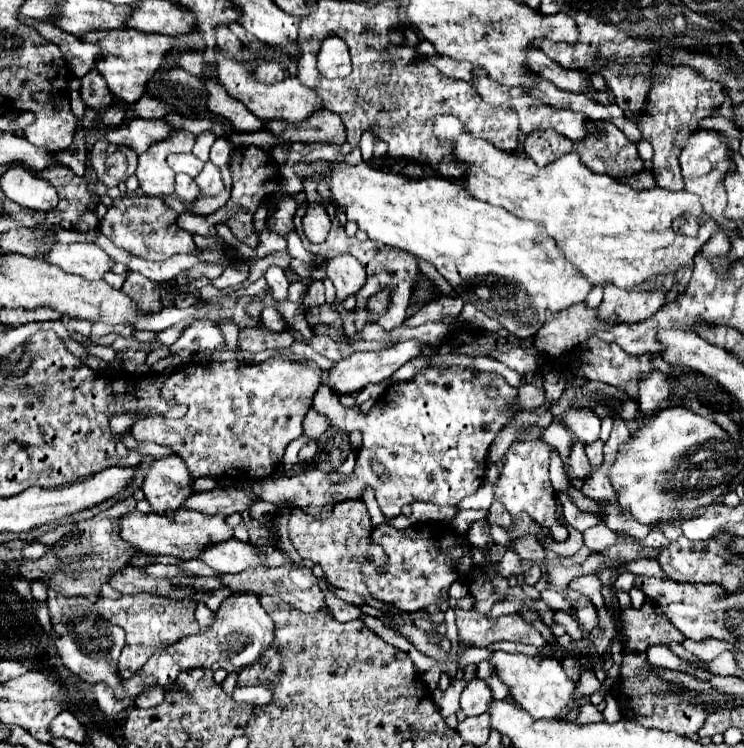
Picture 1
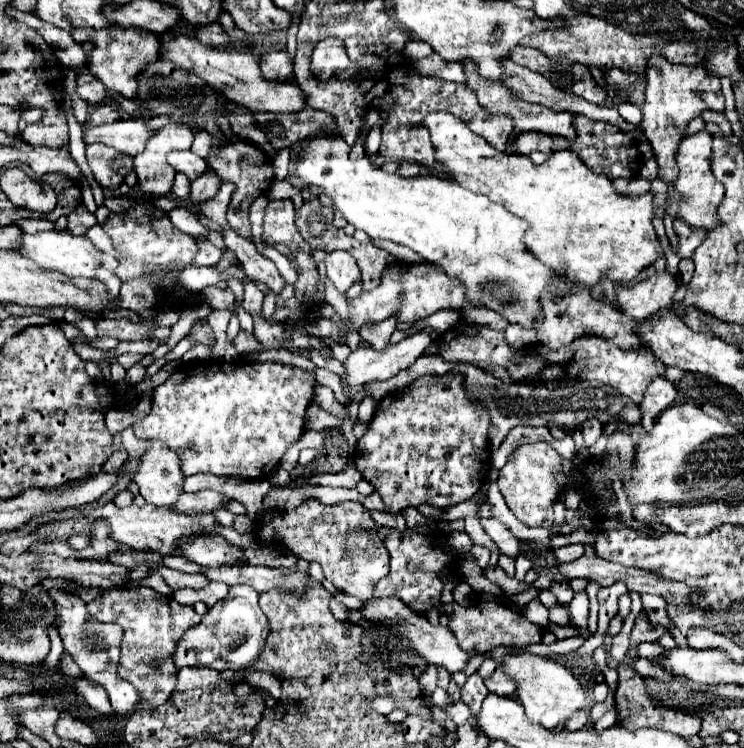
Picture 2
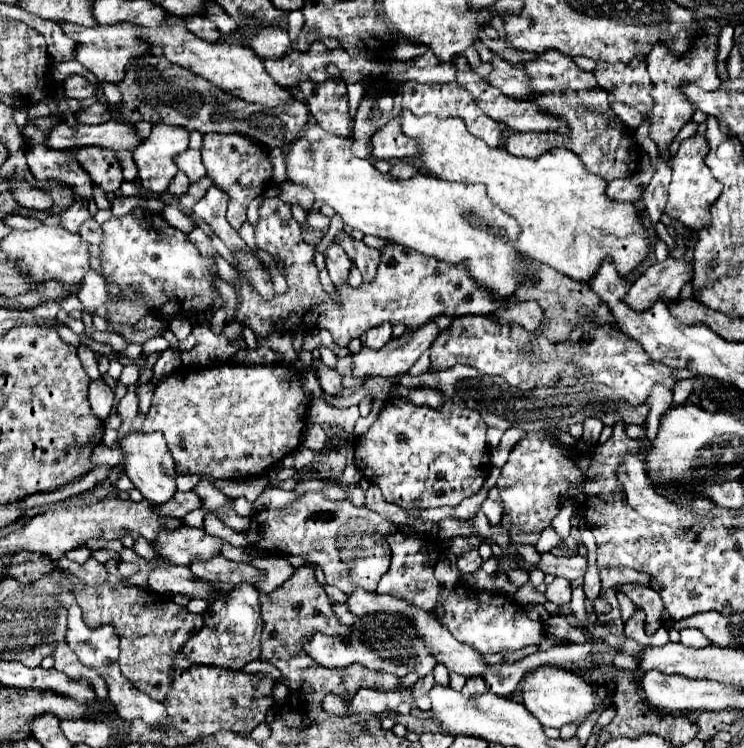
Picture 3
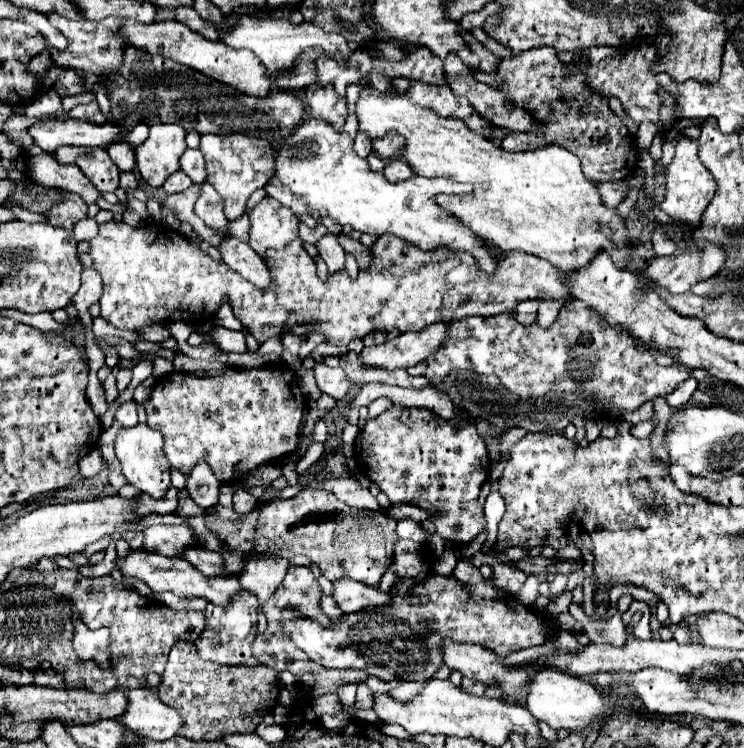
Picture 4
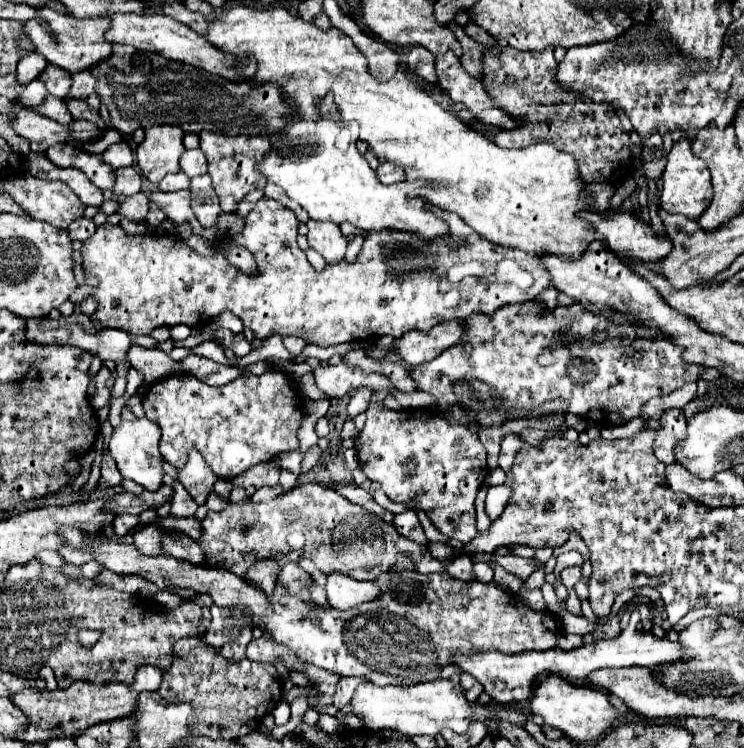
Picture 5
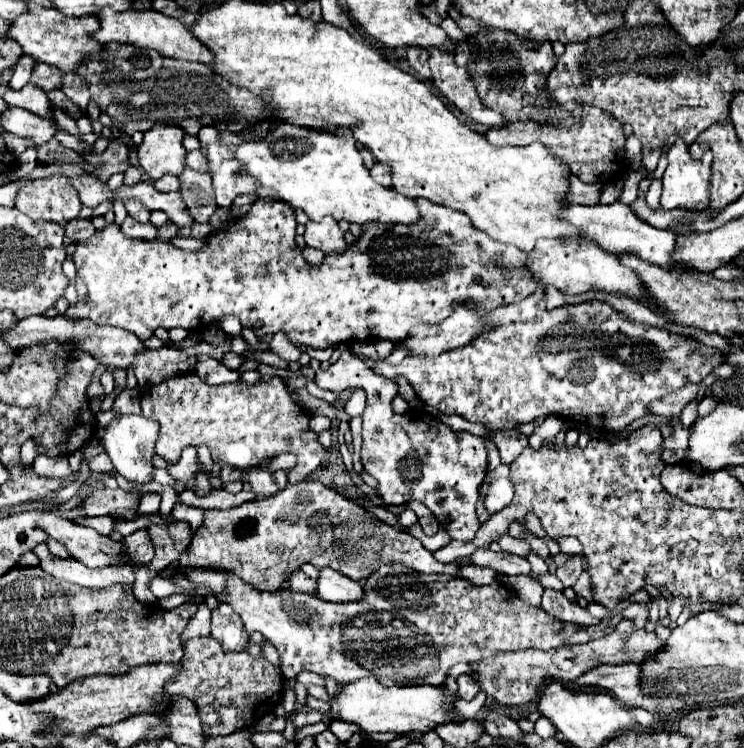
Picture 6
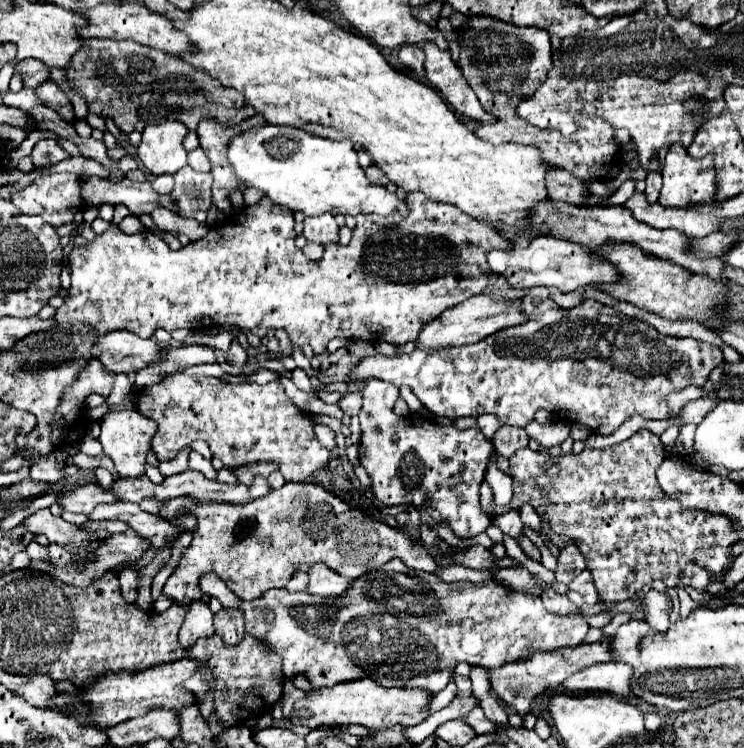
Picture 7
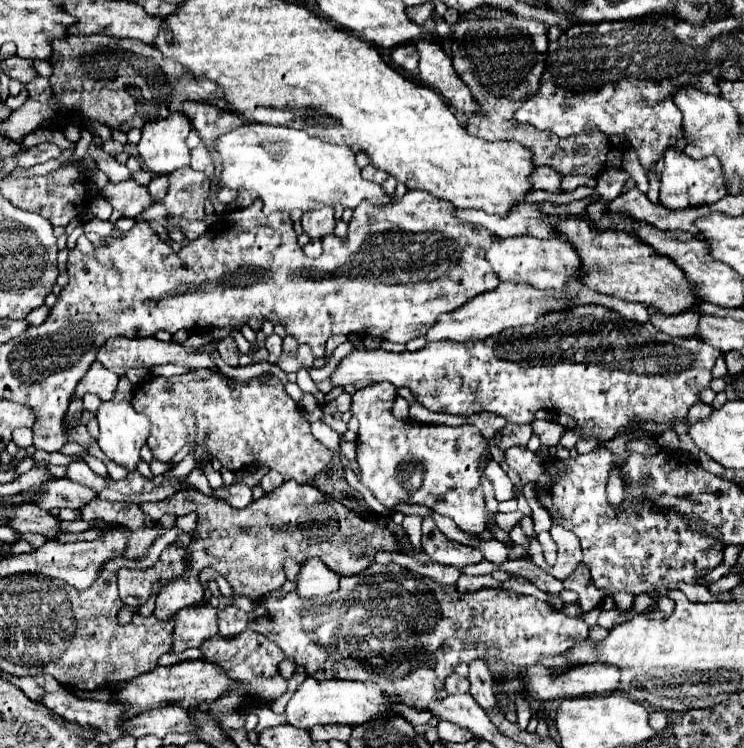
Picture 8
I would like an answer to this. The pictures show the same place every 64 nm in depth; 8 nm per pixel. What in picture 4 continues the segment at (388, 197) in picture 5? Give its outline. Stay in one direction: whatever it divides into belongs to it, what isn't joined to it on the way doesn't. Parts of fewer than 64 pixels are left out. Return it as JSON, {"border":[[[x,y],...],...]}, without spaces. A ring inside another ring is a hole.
{"border":[[[322,120],[302,124],[292,136],[296,138],[282,148],[282,154],[276,160],[276,178],[296,196],[302,196],[310,210],[328,208],[330,216],[340,224],[348,224],[354,230],[372,236],[394,234],[422,250],[444,246],[452,252],[470,252],[482,272],[496,272],[496,264],[504,254],[486,248],[484,238],[460,224],[454,214],[436,202],[438,194],[468,194],[474,192],[472,186],[424,176],[412,176],[404,182],[388,182],[382,172],[370,170],[368,160],[354,154],[352,138],[346,132],[334,132],[334,128]]]}

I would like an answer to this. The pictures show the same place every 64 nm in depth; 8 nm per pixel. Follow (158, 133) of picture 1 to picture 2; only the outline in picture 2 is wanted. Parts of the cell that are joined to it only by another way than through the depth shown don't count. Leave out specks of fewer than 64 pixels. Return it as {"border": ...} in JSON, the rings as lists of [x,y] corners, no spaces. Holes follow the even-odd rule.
{"border":[[[130,118],[130,120],[118,120],[114,124],[104,126],[90,126],[84,130],[84,142],[100,142],[106,146],[112,146],[124,154],[136,156],[140,150],[144,150],[148,138],[152,138],[156,130],[148,128],[146,122]]]}

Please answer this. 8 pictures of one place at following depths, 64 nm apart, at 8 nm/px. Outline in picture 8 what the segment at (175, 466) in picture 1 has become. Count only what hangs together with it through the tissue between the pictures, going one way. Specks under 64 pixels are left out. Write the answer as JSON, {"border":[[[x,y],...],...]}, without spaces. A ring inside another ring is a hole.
{"border":[[[102,402],[98,408],[98,424],[100,424],[100,436],[98,444],[102,452],[116,462],[118,466],[126,468],[128,472],[136,472],[136,466],[140,462],[140,448],[146,444],[150,434],[150,422],[144,414],[138,414],[130,402]]]}

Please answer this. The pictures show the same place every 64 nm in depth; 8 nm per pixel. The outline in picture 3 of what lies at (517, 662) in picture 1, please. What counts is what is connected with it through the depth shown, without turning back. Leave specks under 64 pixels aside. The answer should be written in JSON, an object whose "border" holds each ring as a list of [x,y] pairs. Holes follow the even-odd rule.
{"border":[[[536,666],[524,672],[524,680],[522,680],[522,704],[526,706],[526,710],[536,716],[540,720],[540,724],[544,728],[560,728],[568,722],[584,722],[586,716],[598,708],[598,700],[596,700],[596,692],[594,688],[578,674],[572,674],[570,670],[564,670],[560,666]]]}

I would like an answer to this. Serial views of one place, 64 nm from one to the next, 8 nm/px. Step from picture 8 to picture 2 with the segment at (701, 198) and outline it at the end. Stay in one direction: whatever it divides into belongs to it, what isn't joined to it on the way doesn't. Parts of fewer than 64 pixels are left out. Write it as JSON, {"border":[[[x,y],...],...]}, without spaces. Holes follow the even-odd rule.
{"border":[[[700,130],[692,136],[686,136],[680,142],[680,150],[678,150],[678,166],[680,166],[680,176],[674,184],[674,190],[682,196],[688,196],[686,200],[672,204],[668,208],[668,214],[674,218],[682,218],[686,224],[690,224],[692,228],[706,228],[712,230],[720,224],[720,218],[716,214],[722,198],[724,198],[724,188],[720,182],[714,180],[714,175],[711,168],[711,148],[712,136],[706,130]],[[718,184],[718,186],[716,186]]]}

